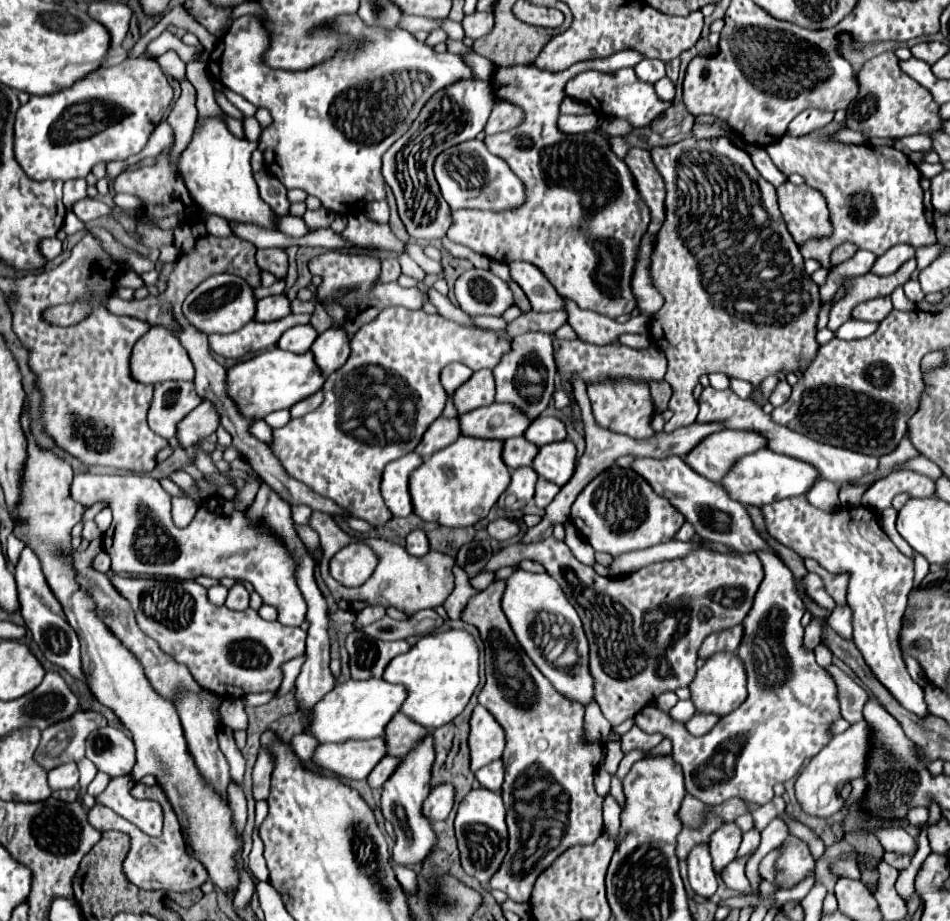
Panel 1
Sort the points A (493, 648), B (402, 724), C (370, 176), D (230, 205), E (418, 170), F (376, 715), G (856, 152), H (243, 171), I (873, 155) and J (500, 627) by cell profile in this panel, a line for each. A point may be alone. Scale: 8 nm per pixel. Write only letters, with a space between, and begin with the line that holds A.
A J
B
C
D H
E
F
G I

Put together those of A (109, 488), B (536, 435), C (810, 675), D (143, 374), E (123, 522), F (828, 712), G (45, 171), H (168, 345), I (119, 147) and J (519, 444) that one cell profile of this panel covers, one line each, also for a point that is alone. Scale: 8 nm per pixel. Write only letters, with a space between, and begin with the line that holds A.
A E
B
C F
D H
G I
J

